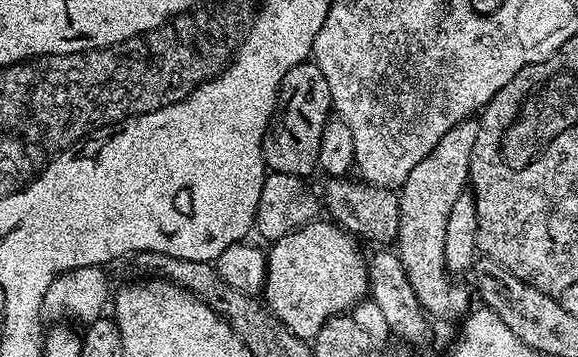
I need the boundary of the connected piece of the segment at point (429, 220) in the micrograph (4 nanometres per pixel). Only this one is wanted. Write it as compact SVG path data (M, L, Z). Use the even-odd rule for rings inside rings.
M474 118L464 119L452 126L452 130L448 130L448 134L444 134L444 138L440 138L440 142L432 146L428 158L420 158L420 162L412 166L398 192L400 230L396 251L408 274L408 282L412 282L412 290L416 290L416 298L434 318L443 316L446 320L457 321L465 317L472 308L471 289L466 289L458 281L461 279L455 278L446 268L444 234L448 230L448 213L452 210L452 205L468 188L472 146L476 146L477 133L478 120Z

